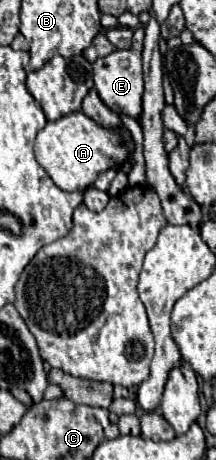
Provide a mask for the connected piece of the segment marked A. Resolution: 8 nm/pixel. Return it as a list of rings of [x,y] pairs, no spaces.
[[[76,111],[58,121],[46,123],[46,127],[40,129],[36,135],[34,153],[38,163],[56,183],[56,187],[60,187],[62,191],[82,191],[96,181],[98,173],[108,169],[120,169],[124,165],[124,161],[130,155],[128,143],[130,143],[128,129],[122,129],[120,133],[102,129],[88,115]]]

